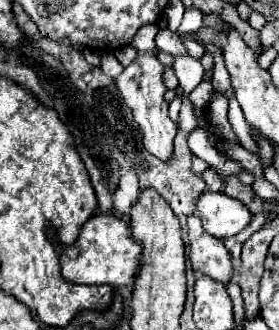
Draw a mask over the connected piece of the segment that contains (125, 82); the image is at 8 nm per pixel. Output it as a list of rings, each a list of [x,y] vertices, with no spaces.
[[[138,53],[136,61],[130,67],[126,67],[114,79],[114,83],[116,83],[118,91],[122,93],[126,105],[132,109],[134,121],[140,125],[144,147],[154,157],[166,161],[172,157],[172,143],[174,143],[174,135],[176,135],[176,125],[168,117],[168,103],[164,101],[166,87],[162,83],[162,71],[164,71],[164,67],[156,61],[154,53]]]

